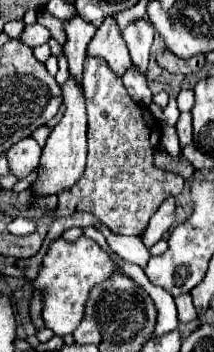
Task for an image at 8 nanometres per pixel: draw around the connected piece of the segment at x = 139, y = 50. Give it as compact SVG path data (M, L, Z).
M140 19L132 25L128 25L122 31L122 37L130 49L130 57L132 57L132 65L136 69L140 69L142 73L148 71L148 55L150 55L150 45L152 45L152 37L154 37L154 29L146 19Z

